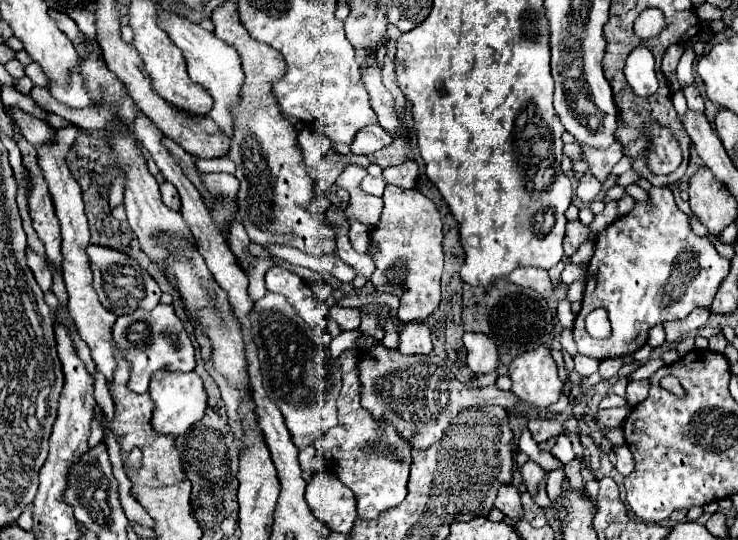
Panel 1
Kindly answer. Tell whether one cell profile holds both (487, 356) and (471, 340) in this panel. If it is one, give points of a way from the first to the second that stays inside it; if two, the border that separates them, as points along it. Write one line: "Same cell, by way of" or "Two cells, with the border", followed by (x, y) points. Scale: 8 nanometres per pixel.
Same cell, by way of (480, 348)

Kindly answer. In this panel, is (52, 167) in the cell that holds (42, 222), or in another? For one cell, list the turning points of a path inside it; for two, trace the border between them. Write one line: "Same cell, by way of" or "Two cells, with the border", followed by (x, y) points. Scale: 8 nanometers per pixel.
Two cells, with the border (35, 147), (37, 164), (42, 170), (43, 180), (47, 183), (47, 188), (53, 201), (55, 216), (57, 216), (59, 221), (62, 240), (62, 271)

